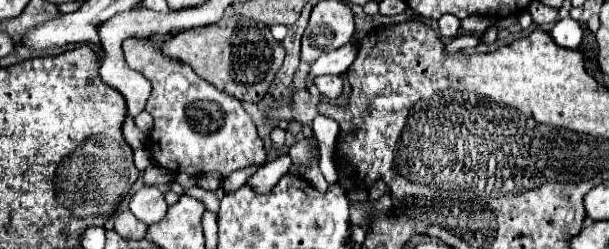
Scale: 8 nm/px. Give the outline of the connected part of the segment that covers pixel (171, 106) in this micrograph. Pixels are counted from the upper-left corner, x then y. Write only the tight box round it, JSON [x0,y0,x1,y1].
[123,38,265,178]

